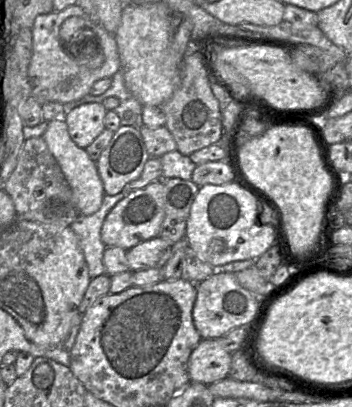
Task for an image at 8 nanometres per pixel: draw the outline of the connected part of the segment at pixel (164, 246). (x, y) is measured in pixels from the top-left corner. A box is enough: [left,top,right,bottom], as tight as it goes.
[127,236,173,271]

